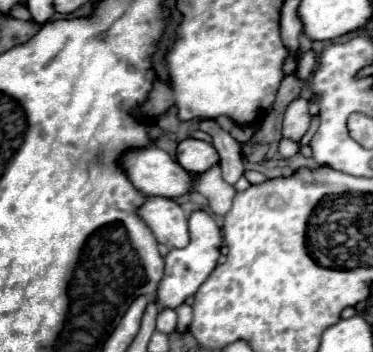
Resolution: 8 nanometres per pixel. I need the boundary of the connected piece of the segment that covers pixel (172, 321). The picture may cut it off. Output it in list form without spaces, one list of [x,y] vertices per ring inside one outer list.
[[[162,310],[158,314],[156,330],[164,332],[164,334],[172,334],[176,330],[176,312],[174,310]]]

